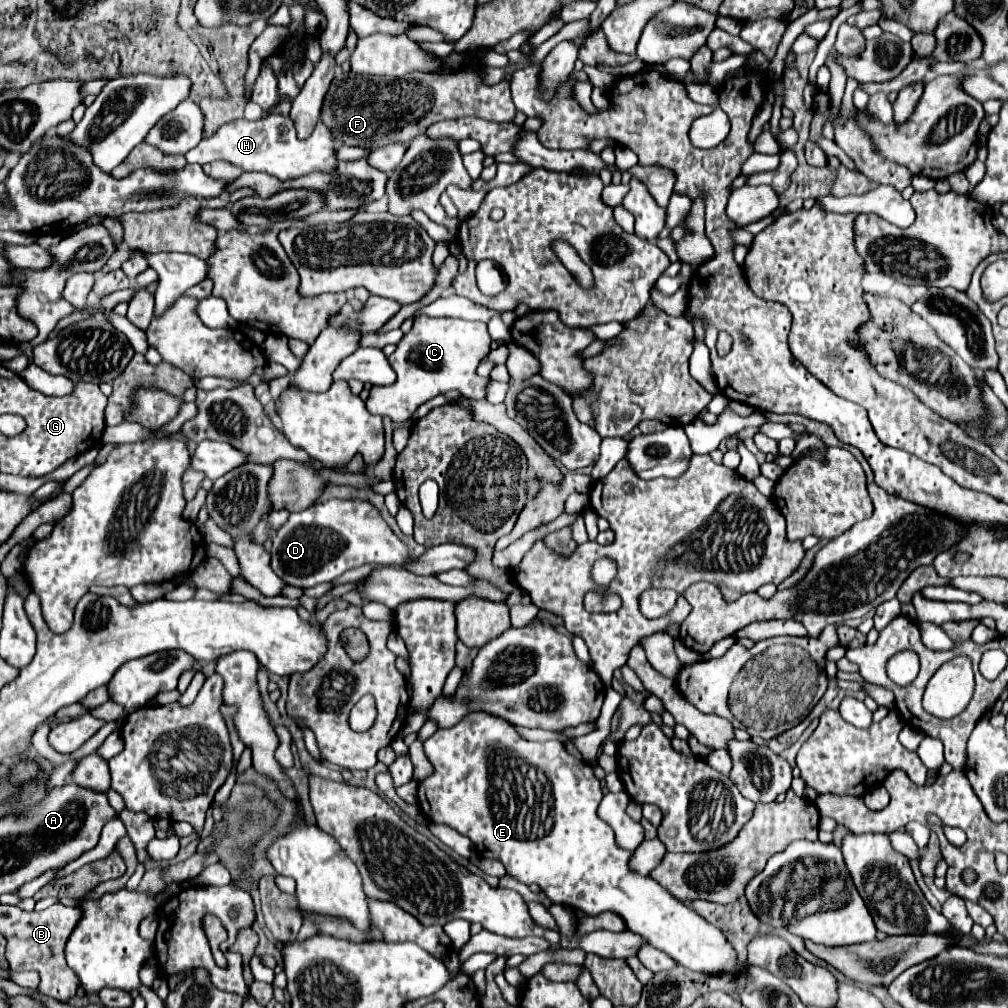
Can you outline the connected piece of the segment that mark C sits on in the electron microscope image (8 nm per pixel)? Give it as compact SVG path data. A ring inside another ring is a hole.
M419 314L413 318L413 328L401 338L397 350L391 354L391 366L397 372L397 382L383 388L373 386L365 406L371 414L389 416L399 424L409 420L421 404L449 390L459 390L467 398L483 400L491 378L481 378L477 374L477 366L489 350L491 336L487 332L487 324Z

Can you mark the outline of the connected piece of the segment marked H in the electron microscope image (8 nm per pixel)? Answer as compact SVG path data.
M271 114L263 120L257 122L247 122L245 118L233 120L225 126L221 126L213 136L207 136L201 140L197 148L185 154L189 164L207 164L215 160L225 160L233 166L239 166L245 172L265 172L271 174L279 180L291 180L305 176L307 172L315 170L327 170L335 168L337 158L335 158L335 140L327 126L323 122L317 124L315 132L307 140L299 140L295 134L293 120L283 114Z

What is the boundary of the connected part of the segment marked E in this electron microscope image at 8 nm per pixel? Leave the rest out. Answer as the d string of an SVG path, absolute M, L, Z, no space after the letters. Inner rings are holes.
M475 712L453 728L437 730L423 746L429 762L435 766L435 774L419 782L421 812L431 822L447 824L467 836L481 858L499 860L507 874L517 876L523 884L539 884L553 904L583 908L589 916L601 912L619 914L631 932L639 934L685 968L699 972L729 972L731 978L743 976L745 968L735 964L735 950L721 930L671 896L651 876L641 876L629 868L633 854L617 846L613 828L597 816L603 792L593 768L571 756L563 742L525 740L505 718Z

